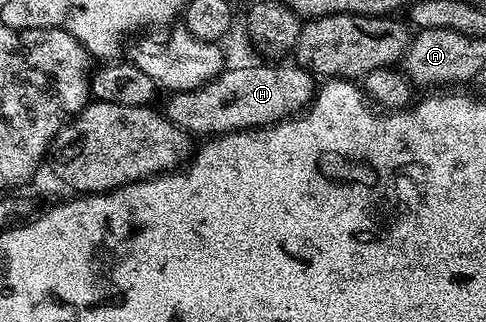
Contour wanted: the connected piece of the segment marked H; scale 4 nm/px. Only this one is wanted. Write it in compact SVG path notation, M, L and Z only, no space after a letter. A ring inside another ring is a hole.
M292 62L260 63L264 64L253 68L229 67L200 88L171 93L168 105L162 108L163 115L193 137L211 138L225 132L241 132L243 128L277 124L311 104L318 87L312 73Z

